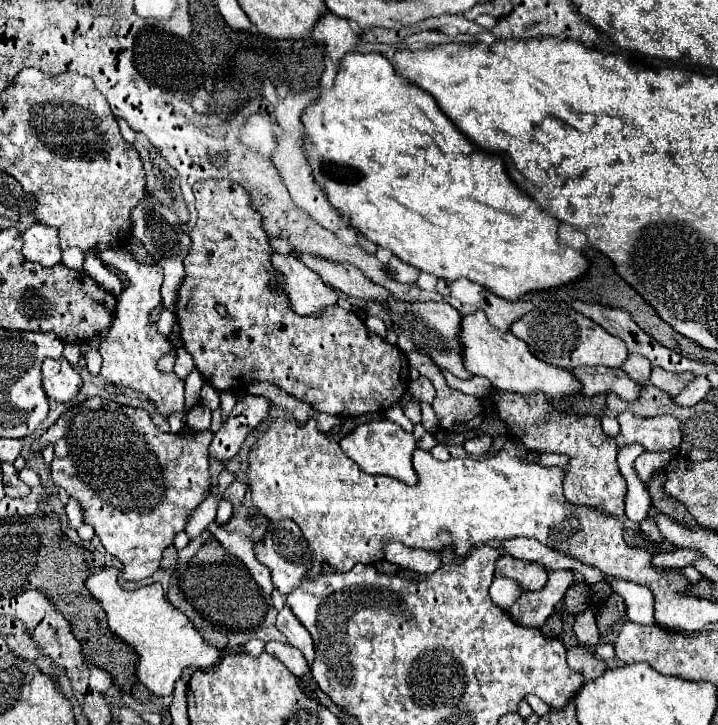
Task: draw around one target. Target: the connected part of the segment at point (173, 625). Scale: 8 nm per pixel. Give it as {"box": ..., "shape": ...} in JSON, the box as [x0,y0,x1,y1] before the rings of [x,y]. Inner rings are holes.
{"box":[86,568,226,696],"shape":[[[102,568],[86,580],[86,588],[108,614],[110,630],[118,634],[124,642],[134,646],[134,650],[138,652],[140,660],[136,664],[136,676],[156,696],[170,696],[174,692],[176,680],[186,668],[210,668],[220,664],[220,660],[226,656],[224,650],[210,646],[200,636],[200,632],[194,628],[184,612],[170,604],[162,590],[162,584],[148,584],[140,590],[124,590],[118,584],[116,568]]]}

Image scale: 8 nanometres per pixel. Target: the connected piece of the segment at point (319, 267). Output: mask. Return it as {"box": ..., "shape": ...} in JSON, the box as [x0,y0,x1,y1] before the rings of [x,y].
{"box":[298,254,392,302],"shape":[[[298,254],[298,258],[308,268],[312,268],[316,274],[320,274],[324,284],[344,292],[350,298],[358,298],[358,300],[366,300],[366,302],[392,300],[392,294],[386,288],[370,282],[358,268],[354,268],[350,264],[336,264],[336,262],[322,260],[322,258],[316,258],[310,254]]]}

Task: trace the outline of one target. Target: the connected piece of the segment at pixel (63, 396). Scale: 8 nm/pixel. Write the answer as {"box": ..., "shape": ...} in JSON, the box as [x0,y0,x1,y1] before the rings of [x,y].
{"box":[42,358,82,402],"shape":[[[64,358],[44,360],[42,380],[46,394],[56,402],[72,402],[82,388],[80,374]]]}

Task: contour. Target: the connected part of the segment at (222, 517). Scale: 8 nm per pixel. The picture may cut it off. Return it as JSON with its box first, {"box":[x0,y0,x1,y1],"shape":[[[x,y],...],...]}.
{"box":[216,500,232,526],"shape":[[[222,500],[222,502],[220,502],[220,506],[218,506],[216,524],[218,524],[218,526],[224,526],[224,524],[230,520],[230,516],[232,516],[232,504],[228,504],[226,500]]]}

